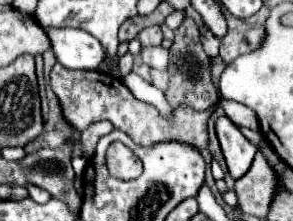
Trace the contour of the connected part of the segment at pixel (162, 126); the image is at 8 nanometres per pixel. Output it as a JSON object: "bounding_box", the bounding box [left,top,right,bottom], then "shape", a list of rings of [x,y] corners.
{"bounding_box":[50,63,259,149],"shape":[[[56,63],[50,71],[50,87],[60,101],[64,121],[74,131],[82,133],[86,127],[90,127],[96,121],[110,121],[116,129],[124,131],[140,147],[148,147],[148,145],[156,145],[156,143],[164,143],[164,141],[178,141],[178,143],[184,143],[184,145],[190,145],[196,149],[206,149],[208,147],[206,123],[218,106],[223,107],[226,116],[238,127],[259,130],[258,118],[254,111],[241,103],[226,99],[221,99],[221,103],[218,102],[202,113],[194,111],[192,107],[182,105],[180,109],[176,109],[174,121],[168,121],[156,111],[154,105],[136,99],[120,79],[116,79],[116,87],[114,87],[114,85],[110,85],[108,77],[100,71],[70,71]]]}

